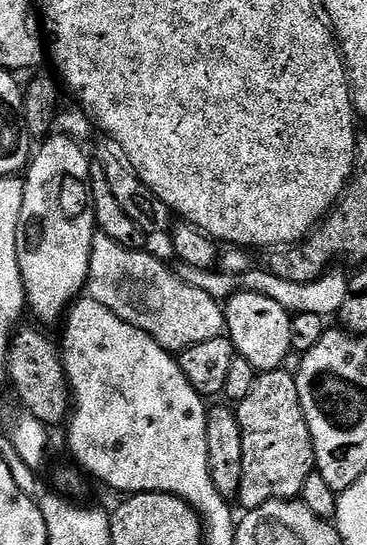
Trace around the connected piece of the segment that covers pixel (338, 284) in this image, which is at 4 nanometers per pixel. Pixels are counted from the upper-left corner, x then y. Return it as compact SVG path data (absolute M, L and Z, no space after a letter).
M177 262L174 269L178 277L182 277L182 281L186 281L188 285L194 285L196 289L202 289L202 293L210 293L210 297L215 299L227 301L243 287L243 290L257 291L260 295L270 297L270 301L278 301L278 305L282 305L282 309L286 309L293 316L306 313L320 314L323 317L339 316L342 305L345 304L350 282L347 274L344 276L340 271L332 270L310 280L309 283L295 283L286 281L286 277L278 277L266 269L260 269L260 271L249 269L244 272L242 279L239 275L225 275L216 269L211 271L194 269L194 265L186 265L181 262Z

